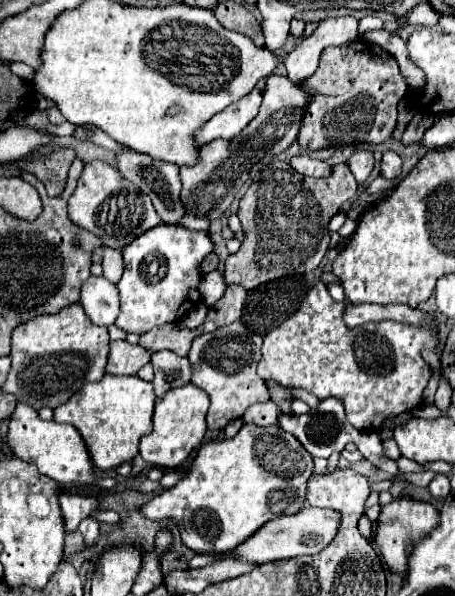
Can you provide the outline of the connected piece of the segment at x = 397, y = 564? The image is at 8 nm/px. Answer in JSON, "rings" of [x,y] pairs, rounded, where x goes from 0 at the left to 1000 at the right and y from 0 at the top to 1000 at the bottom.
{"rings":[[[868,837],[855,847],[837,851],[837,864],[829,871],[829,888],[824,888],[824,911],[833,914],[833,924],[851,945],[851,951],[873,961],[890,965],[895,961],[895,931],[903,928],[903,911],[912,904],[925,904],[938,898],[938,891],[956,888],[956,878],[965,878],[965,857],[930,841],[903,841],[903,837]]]}

